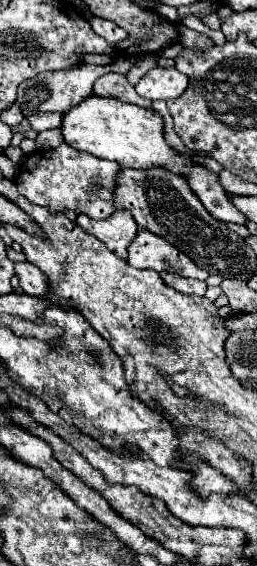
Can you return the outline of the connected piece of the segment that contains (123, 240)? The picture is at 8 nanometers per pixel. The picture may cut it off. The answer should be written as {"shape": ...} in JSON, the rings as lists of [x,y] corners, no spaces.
{"shape":[[[116,211],[110,219],[102,221],[94,221],[88,215],[78,215],[76,223],[86,233],[106,243],[106,247],[114,251],[120,259],[128,259],[128,245],[132,243],[134,235],[138,235],[138,223],[134,223],[130,211]]]}

